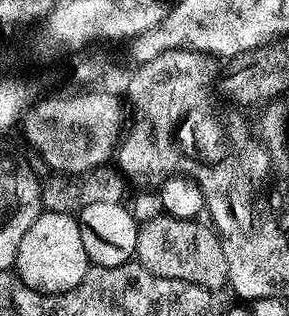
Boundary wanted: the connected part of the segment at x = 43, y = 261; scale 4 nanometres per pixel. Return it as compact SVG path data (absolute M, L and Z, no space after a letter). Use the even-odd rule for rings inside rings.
M47 209L28 232L24 232L24 240L20 240L18 249L18 261L16 263L16 273L26 285L33 290L41 290L43 294L65 294L68 290L75 290L86 278L88 269L88 259L84 252L84 240L80 236L78 219L73 213L65 214L65 209Z

